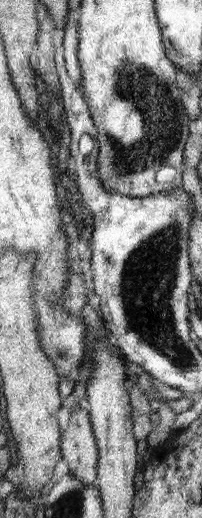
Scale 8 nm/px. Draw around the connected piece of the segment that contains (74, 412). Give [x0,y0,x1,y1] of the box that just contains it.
[62,407,98,485]

